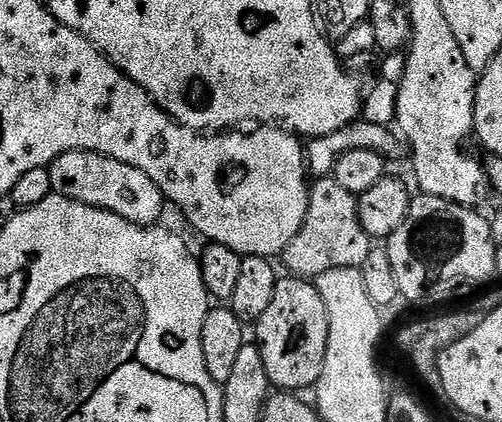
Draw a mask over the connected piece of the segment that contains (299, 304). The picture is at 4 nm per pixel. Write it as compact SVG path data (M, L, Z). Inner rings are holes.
M279 279L268 310L256 321L256 343L271 385L298 394L303 391L301 388L313 389L324 370L324 354L328 354L328 310L309 279L289 279Z

